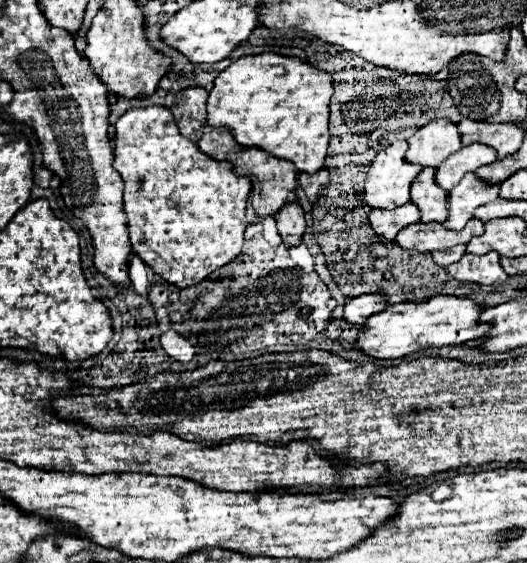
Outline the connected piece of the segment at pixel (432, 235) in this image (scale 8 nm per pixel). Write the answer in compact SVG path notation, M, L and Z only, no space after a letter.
M470 219L462 231L446 229L442 223L412 223L402 229L396 237L396 243L406 249L416 249L420 253L444 251L458 243L468 243L474 235L484 233L484 223L480 219Z

